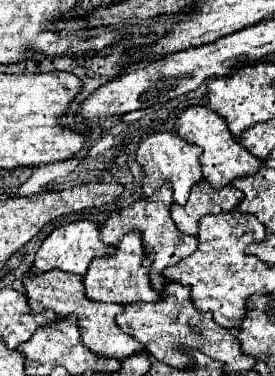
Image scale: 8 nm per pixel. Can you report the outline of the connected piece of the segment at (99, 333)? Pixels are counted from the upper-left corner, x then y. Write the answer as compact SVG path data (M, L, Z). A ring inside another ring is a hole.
M47 271L47 275L25 275L23 277L23 285L25 285L25 297L27 303L31 307L31 313L41 313L47 309L53 309L57 317L67 317L67 315L75 315L77 317L77 325L81 331L81 341L91 347L91 351L105 355L105 357L113 357L113 359L123 359L125 355L133 355L139 351L145 351L141 347L139 341L135 341L133 337L129 337L127 333L123 333L119 329L119 325L115 323L115 315L119 311L123 311L123 305L119 303L99 303L99 301L91 301L85 297L83 291L83 279L79 275L71 275L65 271Z

